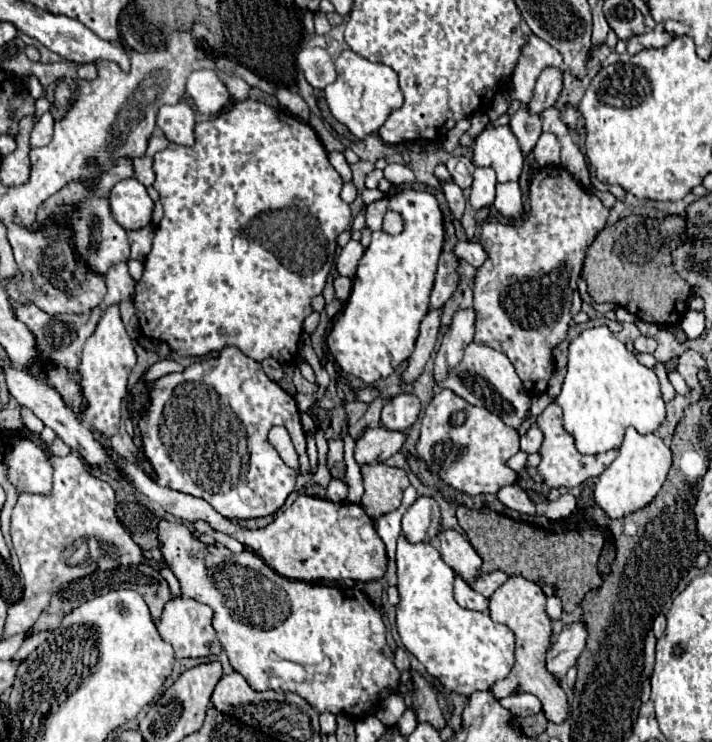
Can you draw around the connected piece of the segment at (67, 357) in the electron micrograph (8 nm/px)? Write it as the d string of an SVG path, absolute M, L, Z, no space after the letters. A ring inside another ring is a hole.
M12 302L12 308L14 308L14 316L20 322L24 322L30 328L30 332L34 334L36 348L40 352L42 362L48 362L48 364L58 366L58 368L66 368L68 372L78 370L84 342L94 332L94 328L98 324L100 308L94 308L90 314L56 314L56 316L42 312L36 304L30 304L30 302L28 304Z

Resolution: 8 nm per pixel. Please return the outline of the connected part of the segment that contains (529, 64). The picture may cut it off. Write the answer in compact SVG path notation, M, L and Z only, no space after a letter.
M530 34L528 44L522 48L518 66L510 82L510 96L520 100L522 104L528 104L540 72L546 66L560 66L560 64L562 64L562 54L542 38Z

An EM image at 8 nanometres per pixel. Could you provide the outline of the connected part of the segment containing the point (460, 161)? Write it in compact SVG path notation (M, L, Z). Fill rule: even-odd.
M452 156L448 162L448 172L452 174L452 180L464 190L472 186L472 172L474 172L474 164L466 158L466 156Z

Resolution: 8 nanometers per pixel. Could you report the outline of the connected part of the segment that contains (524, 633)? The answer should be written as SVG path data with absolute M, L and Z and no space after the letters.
M510 576L508 582L504 582L490 598L490 618L494 622L506 624L514 636L516 636L516 662L512 666L512 672L508 678L500 680L498 684L492 684L488 692L494 698L506 698L514 694L514 690L520 686L522 692L532 692L542 702L542 712L548 718L548 722L562 724L568 718L570 702L560 686L560 680L548 672L546 668L546 652L550 650L550 638L552 638L552 620L546 614L546 596L542 588L536 582L530 582L522 576Z

